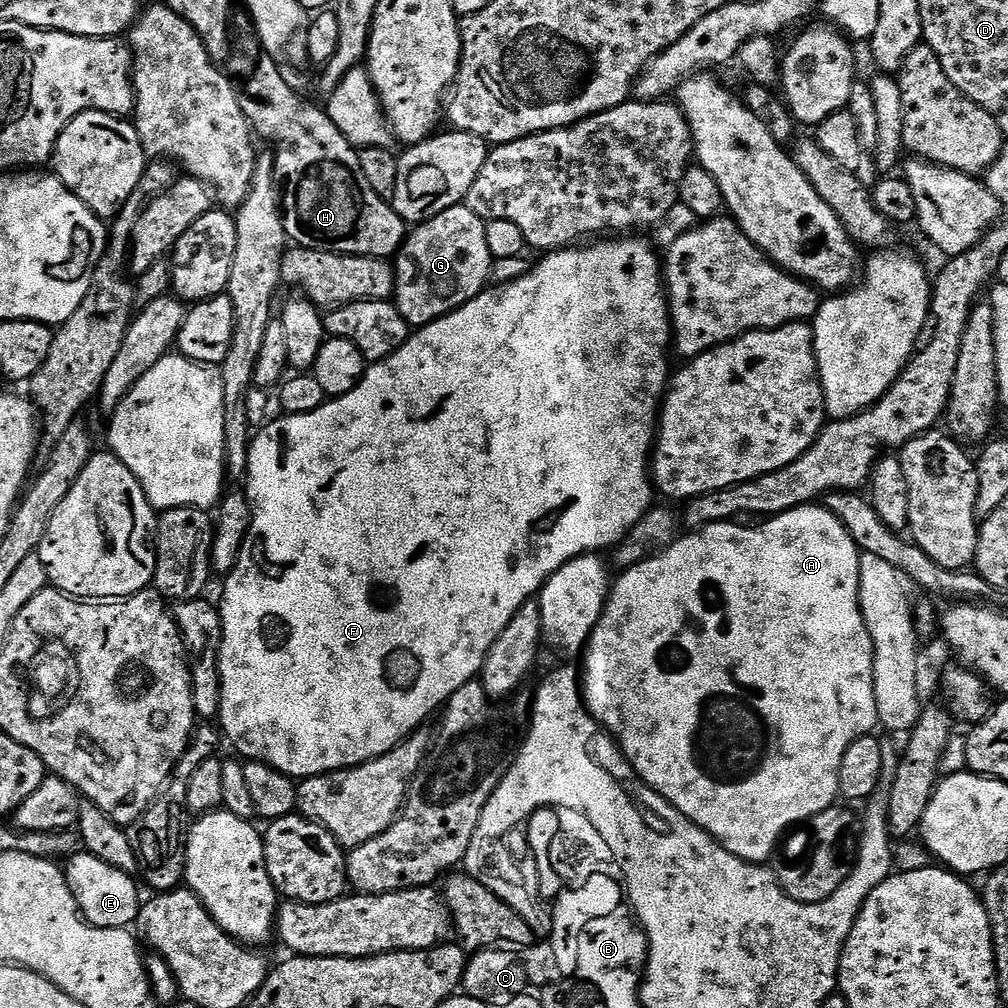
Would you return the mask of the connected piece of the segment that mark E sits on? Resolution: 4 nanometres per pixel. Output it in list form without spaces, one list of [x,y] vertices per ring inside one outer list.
[[[81,850],[67,861],[66,879],[80,908],[80,915],[93,928],[131,929],[139,921],[142,895],[136,889],[137,881],[129,873],[114,870],[114,866],[106,866],[102,858],[94,858],[89,852]]]

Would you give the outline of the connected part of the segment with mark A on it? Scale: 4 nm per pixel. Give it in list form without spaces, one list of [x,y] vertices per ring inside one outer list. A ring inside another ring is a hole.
[[[805,506],[803,508],[791,508],[788,512],[782,512],[778,516],[765,519],[760,522],[757,528],[747,528],[744,522],[725,522],[722,524],[711,524],[705,528],[698,528],[681,535],[670,547],[664,551],[656,553],[641,564],[635,564],[632,568],[621,571],[620,576],[615,577],[611,585],[608,600],[604,604],[604,613],[600,615],[600,620],[589,638],[586,651],[583,653],[584,668],[582,667],[582,695],[585,704],[588,705],[588,713],[596,719],[601,728],[607,730],[614,737],[619,749],[632,764],[632,768],[645,782],[653,788],[662,798],[671,802],[672,807],[687,818],[693,820],[697,826],[709,832],[713,838],[721,844],[732,856],[737,856],[740,860],[749,862],[764,862],[771,857],[777,844],[781,843],[784,831],[791,824],[799,825],[807,822],[813,816],[824,812],[827,808],[833,807],[837,803],[840,787],[838,786],[838,770],[842,762],[842,754],[859,736],[869,735],[877,727],[876,719],[876,699],[874,698],[874,682],[872,681],[872,671],[874,670],[874,654],[872,653],[872,639],[866,630],[866,622],[862,618],[860,609],[860,557],[862,553],[850,538],[850,534],[830,514],[823,506]]]

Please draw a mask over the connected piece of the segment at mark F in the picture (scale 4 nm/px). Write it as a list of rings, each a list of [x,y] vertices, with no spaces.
[[[616,238],[616,239],[620,239],[620,240],[604,240],[604,241],[602,241],[602,242],[601,242],[601,244],[588,244],[588,243],[585,243],[585,244],[584,244],[584,245],[583,245],[583,246],[573,246],[573,247],[571,247],[571,248],[561,248],[561,249],[559,249],[559,250],[552,250],[552,251],[549,251],[549,252],[548,252],[548,253],[547,253],[547,255],[545,255],[545,256],[548,256],[548,257],[546,257],[546,258],[545,258],[545,260],[540,260],[540,261],[538,261],[538,262],[537,262],[537,264],[535,264],[535,263],[533,263],[533,264],[532,264],[532,265],[531,265],[531,267],[529,267],[529,269],[528,269],[528,272],[527,272],[527,273],[526,273],[526,274],[525,274],[525,276],[519,276],[519,278],[518,278],[518,279],[516,279],[516,280],[512,280],[512,281],[510,281],[510,283],[509,283],[509,284],[497,284],[497,285],[495,285],[495,286],[489,286],[489,287],[487,287],[487,288],[485,288],[485,289],[484,289],[484,291],[483,291],[483,292],[479,292],[479,293],[478,293],[478,294],[477,294],[477,296],[476,296],[476,297],[475,297],[475,298],[474,298],[474,299],[472,299],[472,300],[471,300],[471,301],[470,301],[470,302],[466,302],[466,303],[465,303],[465,304],[464,304],[464,305],[462,305],[462,306],[461,306],[461,307],[460,307],[460,308],[456,308],[456,309],[455,309],[455,310],[453,310],[453,311],[452,311],[452,312],[447,312],[447,314],[445,314],[445,316],[443,316],[443,317],[442,317],[442,318],[438,318],[438,319],[437,319],[437,320],[435,320],[435,321],[434,321],[434,322],[430,322],[430,323],[429,323],[429,324],[426,324],[426,325],[423,325],[423,326],[420,326],[420,327],[417,327],[417,328],[416,328],[416,329],[415,329],[415,331],[413,331],[413,332],[412,332],[412,333],[411,333],[411,335],[409,335],[409,337],[408,337],[408,341],[406,341],[406,343],[405,343],[405,344],[403,344],[403,346],[402,346],[402,347],[400,347],[400,349],[398,349],[398,350],[397,350],[397,351],[396,351],[396,352],[395,352],[395,353],[394,353],[394,354],[390,354],[390,355],[389,355],[389,356],[388,356],[388,357],[386,357],[386,359],[385,359],[385,360],[378,360],[378,361],[375,361],[375,363],[373,363],[373,364],[372,364],[372,365],[371,365],[371,367],[369,367],[369,368],[368,368],[368,369],[367,369],[367,371],[365,371],[365,374],[364,374],[364,376],[363,376],[363,377],[362,377],[362,379],[361,379],[361,380],[360,380],[360,381],[359,381],[359,382],[358,382],[358,386],[354,386],[354,390],[350,390],[350,391],[349,391],[349,392],[347,392],[347,393],[346,393],[346,394],[345,394],[345,396],[337,396],[337,397],[335,397],[335,398],[332,398],[332,399],[329,399],[329,400],[328,400],[328,401],[327,401],[327,402],[325,402],[325,403],[324,403],[324,405],[323,405],[323,406],[322,406],[322,407],[320,407],[320,408],[319,408],[319,409],[318,409],[318,410],[314,410],[314,411],[313,411],[313,412],[311,412],[311,413],[310,413],[310,414],[298,414],[298,415],[297,415],[297,416],[289,416],[289,415],[287,415],[287,414],[284,414],[284,415],[281,415],[281,417],[282,417],[282,418],[281,418],[281,420],[276,420],[276,421],[274,421],[274,420],[275,420],[275,419],[273,419],[273,420],[272,420],[272,421],[271,421],[271,422],[268,422],[268,423],[266,423],[266,424],[264,424],[264,426],[263,426],[263,427],[261,427],[261,428],[260,428],[260,429],[259,429],[259,431],[257,431],[257,432],[256,432],[256,433],[255,433],[255,436],[254,436],[254,439],[253,439],[253,441],[252,441],[252,448],[251,448],[251,449],[250,449],[250,450],[249,450],[249,451],[248,451],[248,475],[247,475],[247,477],[246,477],[246,485],[247,485],[247,484],[248,484],[248,488],[247,488],[247,487],[246,487],[246,495],[247,495],[247,497],[248,497],[248,501],[249,501],[249,502],[250,502],[250,506],[251,506],[251,507],[252,507],[252,521],[251,521],[251,522],[250,522],[250,530],[249,530],[249,531],[248,531],[248,533],[247,533],[247,534],[246,534],[246,538],[245,538],[245,539],[244,539],[244,545],[243,545],[243,546],[242,546],[242,550],[241,550],[241,551],[240,551],[240,557],[239,557],[239,558],[238,558],[238,562],[237,562],[237,563],[236,563],[236,565],[235,565],[235,566],[233,566],[233,567],[232,567],[232,571],[231,571],[231,572],[229,572],[229,573],[227,573],[227,576],[226,576],[226,579],[225,579],[225,580],[228,580],[228,581],[226,581],[226,582],[225,582],[225,584],[224,584],[224,604],[223,604],[223,603],[221,603],[221,604],[220,604],[220,605],[219,605],[219,609],[220,609],[220,617],[221,617],[221,618],[222,618],[222,622],[223,622],[223,623],[224,623],[224,641],[222,641],[222,642],[221,642],[221,643],[220,643],[220,685],[221,685],[221,686],[222,686],[222,702],[221,702],[221,703],[220,703],[220,714],[219,714],[219,717],[218,717],[218,724],[219,724],[219,727],[220,727],[220,728],[221,728],[221,729],[222,729],[222,732],[223,732],[223,735],[224,735],[224,736],[225,736],[225,737],[226,737],[226,740],[227,740],[227,743],[228,743],[228,740],[229,740],[229,742],[230,742],[230,743],[232,743],[232,744],[233,744],[233,746],[234,746],[234,747],[236,747],[236,748],[237,748],[237,750],[238,750],[238,751],[240,751],[240,752],[241,752],[241,754],[240,754],[240,753],[239,753],[239,755],[240,755],[240,756],[241,756],[241,757],[243,757],[243,759],[244,759],[244,760],[245,760],[245,761],[249,761],[249,760],[257,760],[257,761],[258,761],[258,762],[262,762],[262,763],[263,763],[263,764],[268,764],[268,765],[269,765],[269,766],[270,766],[270,767],[271,767],[271,768],[273,768],[273,769],[274,769],[274,770],[278,770],[278,771],[279,771],[279,772],[281,772],[281,773],[282,773],[282,774],[286,774],[286,775],[287,775],[287,776],[291,776],[291,777],[293,777],[293,778],[303,778],[303,777],[306,777],[306,776],[321,776],[321,774],[322,774],[322,773],[324,773],[324,772],[334,772],[334,771],[337,771],[337,770],[339,770],[339,769],[342,769],[342,768],[346,768],[346,767],[349,767],[349,766],[355,766],[355,765],[357,765],[357,764],[364,764],[364,763],[366,763],[366,762],[367,762],[367,761],[368,761],[368,760],[373,760],[373,759],[374,759],[374,758],[378,758],[378,757],[379,757],[379,756],[381,756],[381,755],[382,755],[382,754],[386,754],[386,753],[387,753],[387,752],[388,752],[388,751],[390,751],[390,750],[391,750],[391,748],[393,748],[393,747],[394,747],[394,746],[398,746],[398,745],[399,745],[399,744],[400,744],[400,741],[401,741],[401,740],[404,740],[404,739],[405,739],[405,738],[407,738],[407,736],[410,736],[410,735],[412,735],[412,733],[413,733],[413,732],[415,732],[415,731],[417,731],[417,729],[419,729],[419,728],[420,728],[420,727],[421,727],[421,725],[423,725],[423,724],[420,724],[420,723],[422,723],[422,722],[423,722],[423,720],[424,720],[424,719],[426,719],[426,718],[427,718],[427,716],[428,716],[428,715],[430,715],[430,714],[431,714],[431,712],[432,712],[432,711],[434,711],[434,710],[435,710],[435,708],[436,708],[436,711],[437,711],[437,710],[440,710],[440,709],[443,709],[443,707],[444,707],[444,705],[445,705],[445,704],[447,704],[447,702],[448,702],[448,700],[449,700],[449,699],[450,699],[450,698],[451,698],[451,697],[452,697],[452,695],[453,695],[453,694],[455,694],[455,693],[456,693],[456,691],[457,691],[457,690],[459,690],[459,688],[460,688],[460,687],[462,687],[462,685],[464,685],[464,684],[471,684],[471,683],[473,683],[473,681],[475,681],[475,680],[476,680],[476,679],[477,679],[477,677],[479,677],[479,676],[480,676],[480,675],[481,675],[481,672],[482,672],[482,669],[483,669],[483,667],[484,667],[484,660],[485,660],[485,659],[486,659],[486,658],[487,658],[487,656],[488,656],[488,651],[489,651],[489,650],[490,650],[490,646],[491,646],[491,645],[492,645],[492,643],[493,643],[493,642],[495,642],[495,640],[496,640],[496,639],[497,639],[497,638],[498,638],[498,637],[500,637],[500,635],[501,635],[501,634],[502,634],[502,630],[506,630],[506,626],[507,626],[507,625],[508,625],[508,623],[509,623],[509,622],[510,622],[510,618],[514,618],[514,614],[518,614],[518,610],[519,610],[519,609],[520,609],[520,607],[521,607],[521,606],[522,606],[522,605],[523,605],[523,604],[524,604],[524,603],[526,603],[526,602],[527,602],[527,601],[528,601],[528,600],[531,600],[531,599],[533,599],[533,597],[535,597],[535,596],[536,596],[536,595],[537,595],[537,593],[539,593],[539,591],[540,591],[540,589],[541,589],[541,588],[543,588],[543,587],[544,587],[544,584],[545,584],[545,582],[547,582],[547,580],[548,580],[548,579],[550,579],[550,578],[551,578],[551,576],[552,576],[552,575],[554,575],[554,573],[556,573],[556,572],[557,572],[557,571],[558,571],[558,569],[560,569],[560,568],[561,568],[561,567],[562,567],[562,566],[566,566],[566,565],[567,565],[567,564],[568,564],[568,563],[570,563],[570,561],[571,561],[571,560],[573,560],[573,559],[574,559],[574,558],[578,558],[578,557],[579,557],[579,556],[583,556],[583,555],[585,555],[585,554],[596,554],[596,553],[599,553],[599,552],[600,552],[600,551],[601,551],[601,550],[600,550],[600,549],[599,549],[599,548],[608,548],[608,547],[609,547],[609,548],[608,548],[608,549],[611,549],[611,548],[612,548],[612,547],[613,547],[613,546],[615,546],[615,545],[617,545],[617,544],[619,544],[619,543],[620,543],[620,541],[621,541],[621,540],[623,540],[623,539],[624,539],[624,537],[625,537],[625,536],[627,536],[627,534],[628,534],[628,532],[629,532],[629,531],[630,531],[630,529],[632,529],[632,527],[633,527],[633,526],[635,526],[635,524],[636,524],[636,523],[638,523],[638,522],[639,522],[639,520],[641,520],[641,518],[643,518],[643,517],[644,517],[644,515],[645,515],[645,514],[647,514],[647,512],[649,512],[649,510],[650,510],[650,509],[651,509],[651,508],[652,508],[652,507],[653,507],[653,504],[654,504],[654,501],[652,501],[652,492],[653,492],[653,496],[654,496],[654,484],[653,484],[653,481],[652,481],[652,480],[651,480],[651,479],[650,479],[650,457],[651,457],[651,455],[652,455],[652,453],[653,453],[653,451],[654,451],[654,441],[655,441],[655,439],[656,439],[656,437],[657,437],[657,435],[658,435],[658,402],[660,402],[660,401],[663,401],[663,399],[664,399],[664,397],[665,397],[665,395],[666,395],[666,389],[667,389],[667,388],[668,388],[668,387],[669,387],[669,384],[670,384],[670,371],[669,371],[669,372],[668,372],[668,352],[669,352],[669,356],[670,356],[670,345],[671,345],[671,344],[672,344],[672,322],[671,322],[671,319],[670,319],[670,313],[669,313],[669,311],[668,311],[668,297],[667,297],[667,295],[666,295],[666,281],[665,281],[665,279],[664,279],[664,277],[663,277],[663,275],[662,275],[662,260],[661,260],[661,257],[659,257],[659,258],[658,258],[658,257],[656,257],[656,256],[655,256],[655,254],[654,254],[654,253],[652,253],[652,248],[651,248],[651,246],[650,246],[650,245],[648,245],[648,244],[647,244],[647,242],[646,242],[646,241],[644,241],[644,240],[628,240],[628,239],[632,239],[632,238]]]

